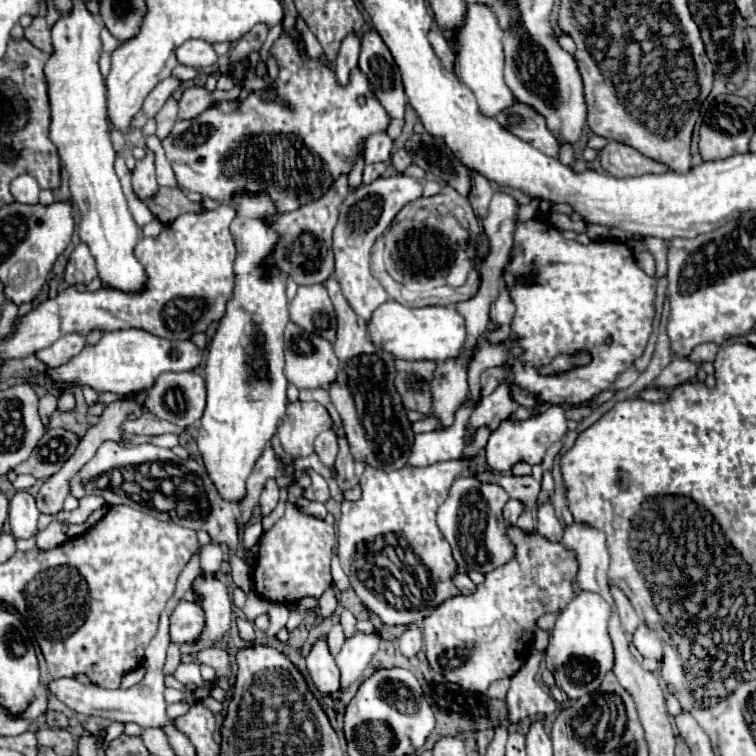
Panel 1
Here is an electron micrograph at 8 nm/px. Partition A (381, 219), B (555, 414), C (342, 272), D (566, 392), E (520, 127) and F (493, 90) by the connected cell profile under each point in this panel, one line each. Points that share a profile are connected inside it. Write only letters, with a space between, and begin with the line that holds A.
A C
B
D
E
F

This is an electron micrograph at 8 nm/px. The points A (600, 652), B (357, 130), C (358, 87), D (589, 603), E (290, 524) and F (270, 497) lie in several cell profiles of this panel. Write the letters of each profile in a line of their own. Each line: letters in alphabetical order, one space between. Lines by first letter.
A D
B C
E
F

